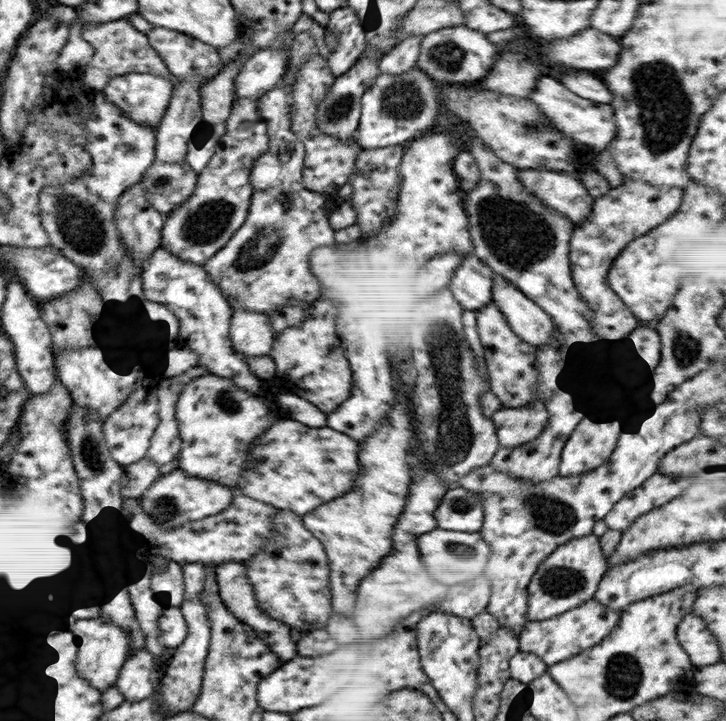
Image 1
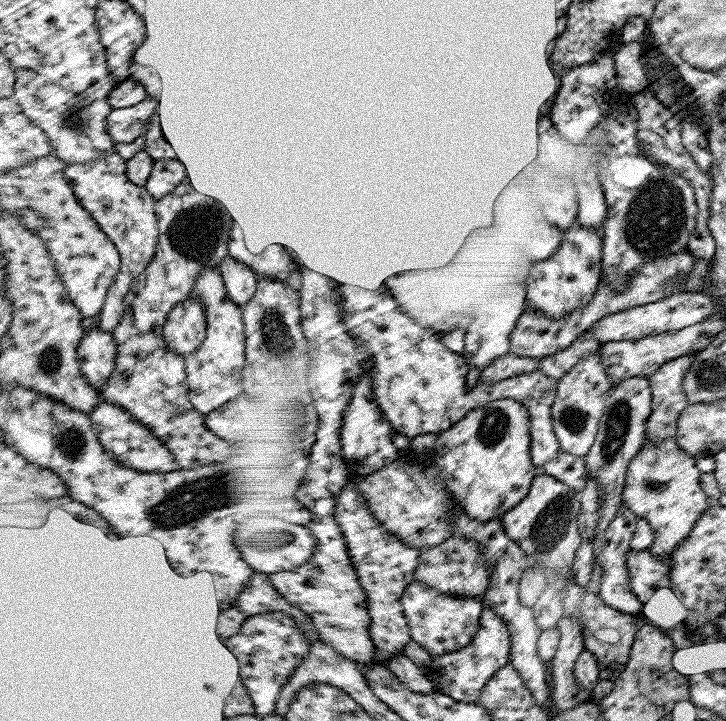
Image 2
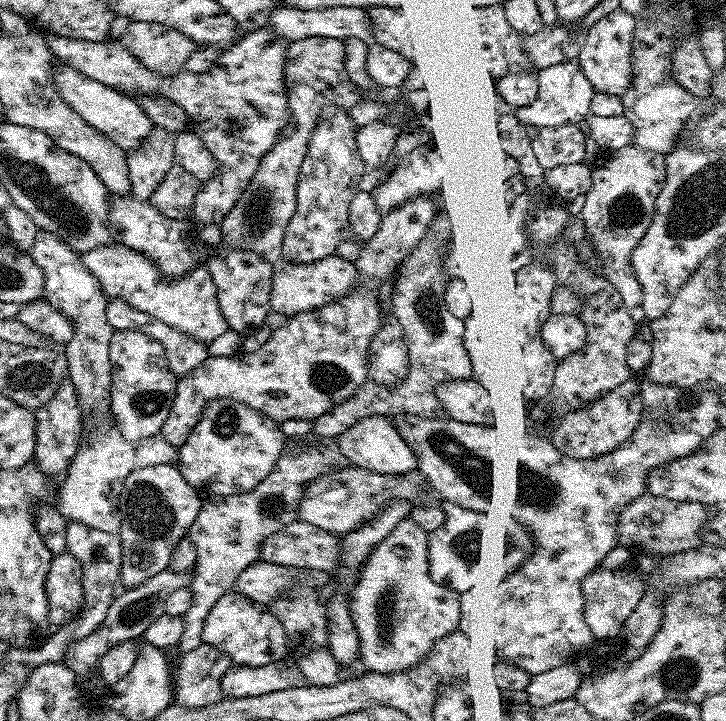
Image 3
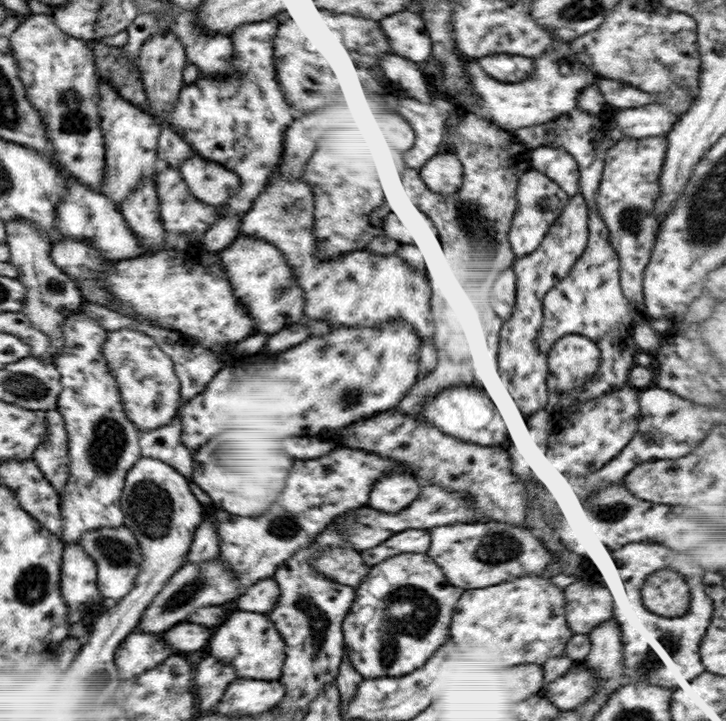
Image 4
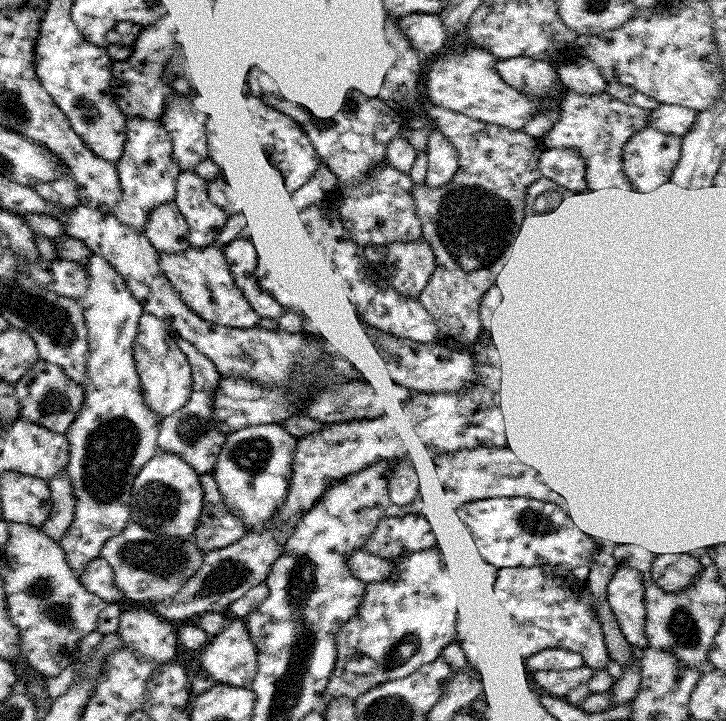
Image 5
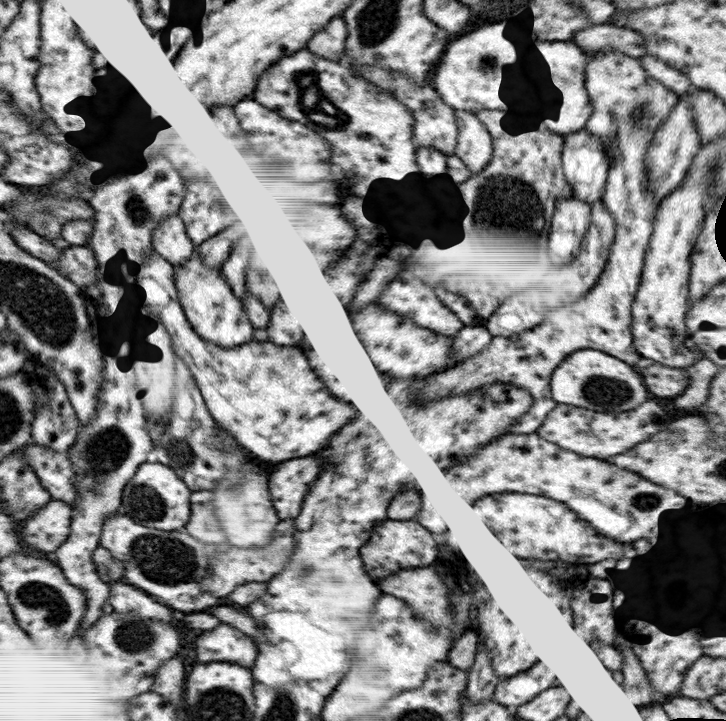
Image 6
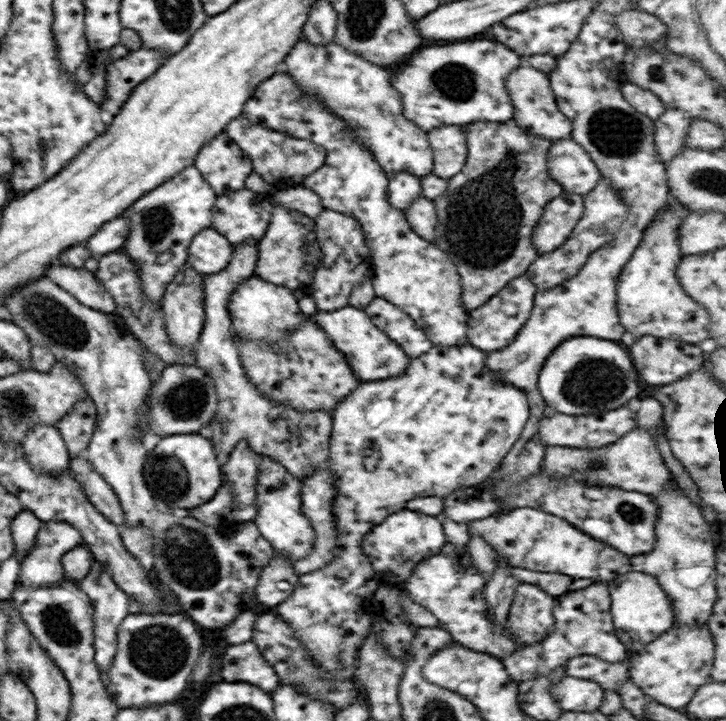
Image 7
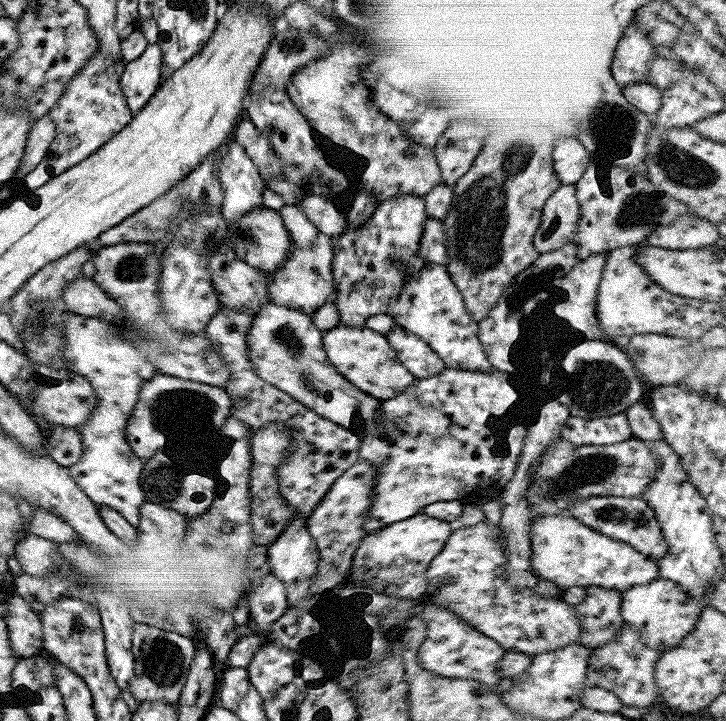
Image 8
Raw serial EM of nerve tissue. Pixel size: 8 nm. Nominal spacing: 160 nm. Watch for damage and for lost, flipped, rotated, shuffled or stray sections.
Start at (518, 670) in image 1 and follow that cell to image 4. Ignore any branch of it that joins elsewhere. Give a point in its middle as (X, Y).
(519, 682)

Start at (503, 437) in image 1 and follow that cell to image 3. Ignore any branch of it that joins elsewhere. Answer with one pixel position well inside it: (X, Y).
(468, 401)

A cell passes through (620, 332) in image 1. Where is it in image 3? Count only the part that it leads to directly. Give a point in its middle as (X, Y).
(618, 207)

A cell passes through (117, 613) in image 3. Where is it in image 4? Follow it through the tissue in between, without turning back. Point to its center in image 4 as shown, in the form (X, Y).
(210, 584)

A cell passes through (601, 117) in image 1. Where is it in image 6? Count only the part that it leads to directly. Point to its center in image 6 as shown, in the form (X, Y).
(712, 120)

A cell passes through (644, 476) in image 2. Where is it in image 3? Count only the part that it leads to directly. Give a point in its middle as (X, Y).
(15, 607)

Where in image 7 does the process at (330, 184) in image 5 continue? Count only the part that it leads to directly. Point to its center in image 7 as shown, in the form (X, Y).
(299, 441)

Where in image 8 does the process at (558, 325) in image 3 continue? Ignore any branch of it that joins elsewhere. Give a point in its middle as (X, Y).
(587, 378)

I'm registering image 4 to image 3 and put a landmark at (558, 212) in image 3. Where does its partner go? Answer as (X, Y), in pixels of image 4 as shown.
(556, 205)

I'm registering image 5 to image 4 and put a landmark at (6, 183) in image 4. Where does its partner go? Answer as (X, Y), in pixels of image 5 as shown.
(32, 168)

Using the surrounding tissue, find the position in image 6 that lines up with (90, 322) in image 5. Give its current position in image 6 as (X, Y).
(82, 310)

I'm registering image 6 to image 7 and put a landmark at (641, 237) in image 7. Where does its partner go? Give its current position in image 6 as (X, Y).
(646, 265)

